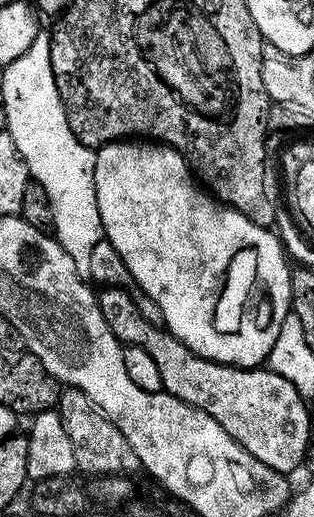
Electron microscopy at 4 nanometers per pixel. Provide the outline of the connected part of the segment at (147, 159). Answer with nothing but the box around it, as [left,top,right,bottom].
[94,140,293,367]

